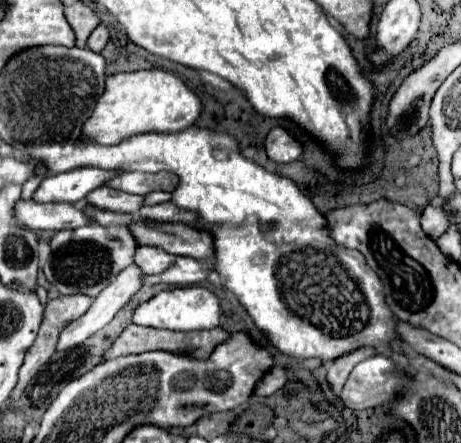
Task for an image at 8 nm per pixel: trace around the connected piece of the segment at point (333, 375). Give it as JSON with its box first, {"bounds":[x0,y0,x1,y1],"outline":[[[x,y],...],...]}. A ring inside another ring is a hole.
{"bounds":[327,348,375,396],"outline":[[[361,348],[361,350],[355,350],[355,352],[351,352],[351,354],[345,354],[345,356],[337,358],[337,360],[329,366],[329,370],[327,370],[327,382],[329,382],[329,386],[333,388],[333,392],[335,392],[337,396],[339,396],[339,392],[341,392],[341,388],[343,388],[347,376],[349,376],[351,368],[353,368],[355,364],[359,364],[361,360],[373,356],[373,354],[375,354],[373,348]]]}

